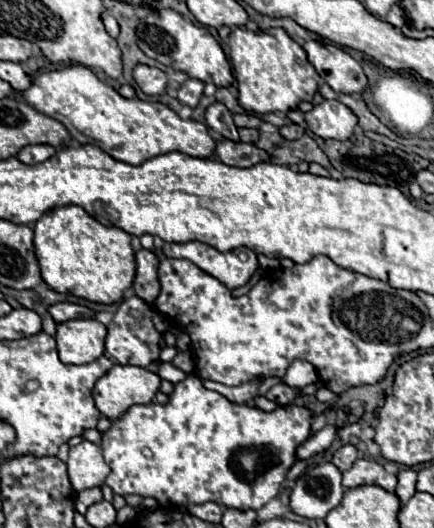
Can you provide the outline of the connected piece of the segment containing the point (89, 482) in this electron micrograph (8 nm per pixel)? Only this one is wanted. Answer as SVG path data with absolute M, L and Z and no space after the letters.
M83 440L79 446L73 446L69 450L67 472L69 472L69 480L75 488L75 492L81 492L85 488L103 486L111 468L103 460L101 446L93 444L89 440Z

